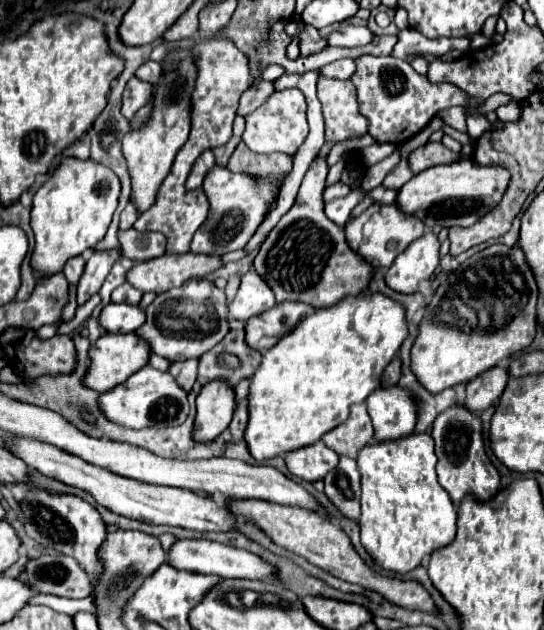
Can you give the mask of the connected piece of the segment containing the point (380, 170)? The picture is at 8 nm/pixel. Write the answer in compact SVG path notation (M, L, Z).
M394 152L392 156L388 156L388 158L384 158L382 162L378 162L378 164L374 164L372 168L368 168L368 176L364 176L364 180L362 180L362 190L368 194L372 188L376 188L376 186L380 186L382 184L382 180L384 180L384 176L392 170L392 166L394 164L398 164L400 162L400 154L398 152Z

